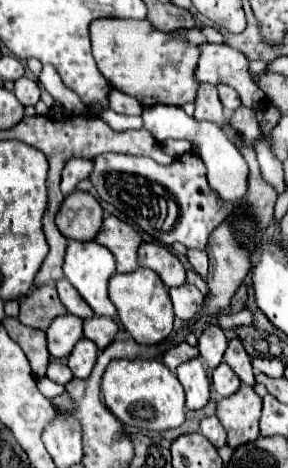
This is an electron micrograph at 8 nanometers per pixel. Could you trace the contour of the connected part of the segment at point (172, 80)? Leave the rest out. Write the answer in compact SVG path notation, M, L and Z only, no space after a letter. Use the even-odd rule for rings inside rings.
M101 18L105 22L91 22L91 46L93 46L93 58L97 62L99 72L123 94L133 96L143 106L155 106L155 104L171 104L171 106L183 106L187 102L195 100L197 94L197 82L193 80L193 70L197 66L199 58L199 46L193 46L185 42L183 38L173 38L167 32L155 30L147 20L121 20L121 18Z

